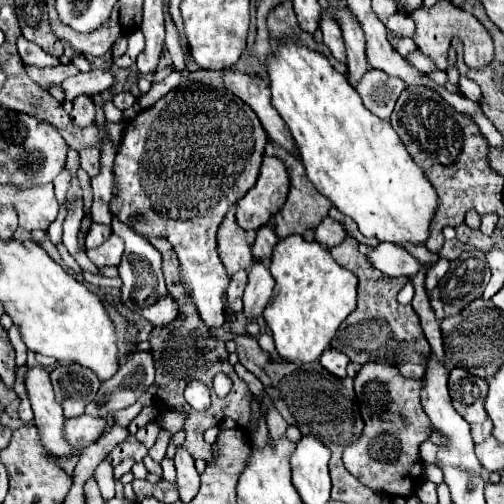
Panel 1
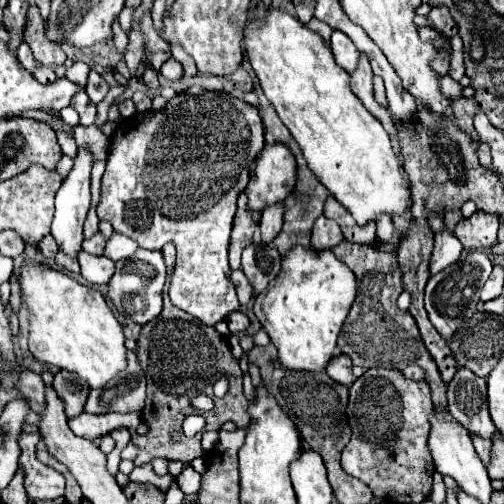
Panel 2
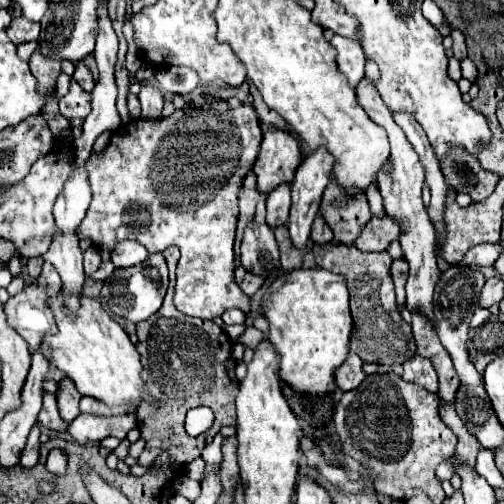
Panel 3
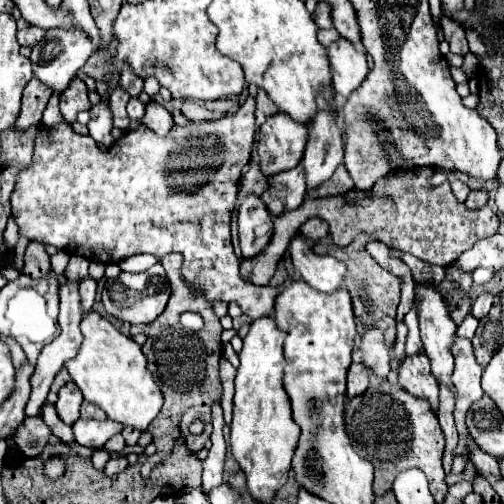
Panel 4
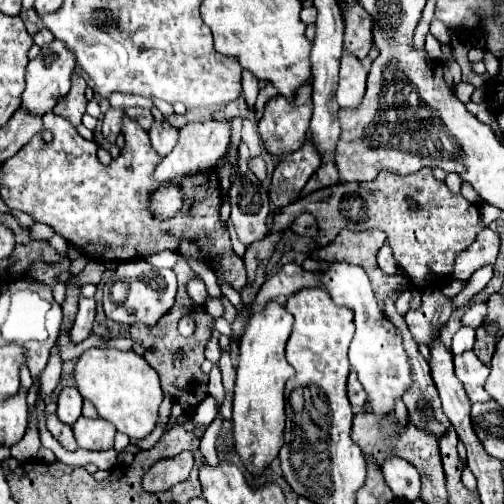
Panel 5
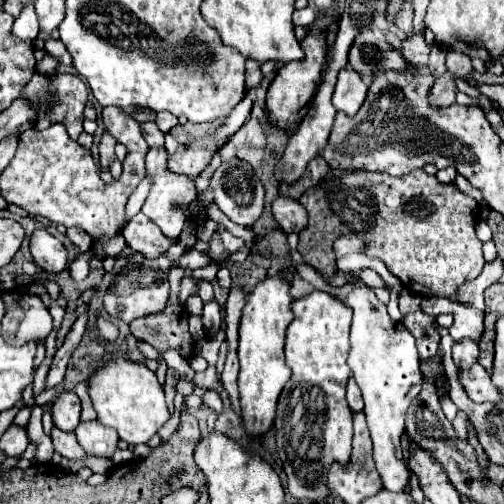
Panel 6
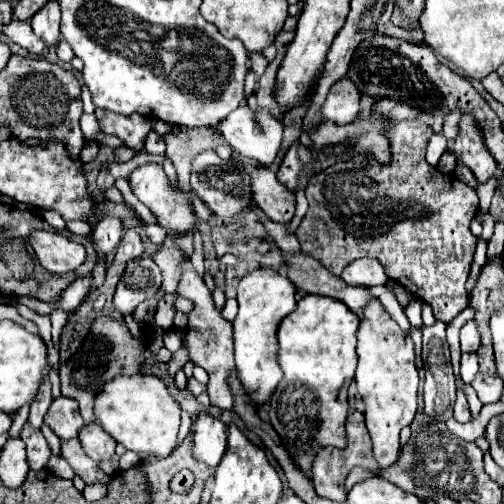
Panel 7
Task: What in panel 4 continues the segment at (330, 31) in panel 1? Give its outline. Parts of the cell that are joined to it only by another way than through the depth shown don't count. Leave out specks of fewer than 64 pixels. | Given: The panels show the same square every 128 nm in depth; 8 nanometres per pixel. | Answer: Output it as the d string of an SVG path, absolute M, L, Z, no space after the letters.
M348 40L332 42L328 48L332 66L332 86L338 98L348 98L366 78L366 54L358 52Z

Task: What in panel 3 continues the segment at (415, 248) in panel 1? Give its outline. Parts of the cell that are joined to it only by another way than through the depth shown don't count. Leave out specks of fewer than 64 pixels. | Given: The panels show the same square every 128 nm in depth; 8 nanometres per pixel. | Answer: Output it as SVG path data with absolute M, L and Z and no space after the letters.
M370 184L370 186L366 188L366 198L368 198L371 212L374 212L374 214L376 214L376 212L378 212L378 214L384 212L383 198L374 184Z

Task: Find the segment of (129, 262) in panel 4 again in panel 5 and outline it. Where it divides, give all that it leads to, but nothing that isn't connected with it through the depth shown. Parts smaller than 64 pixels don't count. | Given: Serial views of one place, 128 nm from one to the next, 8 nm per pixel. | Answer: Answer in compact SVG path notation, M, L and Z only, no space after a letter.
M164 250L164 252L154 254L148 262L150 262L152 266L156 266L156 268L172 268L172 266L176 264L176 260L178 260L178 254L174 254L174 252L170 252L170 250Z

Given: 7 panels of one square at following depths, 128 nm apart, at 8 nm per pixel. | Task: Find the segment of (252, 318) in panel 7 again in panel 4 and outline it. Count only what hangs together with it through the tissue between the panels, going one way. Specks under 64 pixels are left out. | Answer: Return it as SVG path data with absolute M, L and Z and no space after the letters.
M258 318L252 322L240 352L240 366L236 374L234 418L230 424L230 446L236 462L246 474L250 494L260 502L270 502L276 490L286 482L290 460L298 444L300 428L292 420L290 400L282 386L284 354L282 344L286 332L280 330L274 318Z

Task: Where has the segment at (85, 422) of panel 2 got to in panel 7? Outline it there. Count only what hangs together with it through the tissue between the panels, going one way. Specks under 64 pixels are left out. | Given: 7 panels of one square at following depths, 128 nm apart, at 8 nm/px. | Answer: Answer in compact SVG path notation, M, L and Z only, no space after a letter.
M98 422L82 426L78 440L82 442L84 452L96 462L102 462L102 460L108 460L114 456L116 442L102 430L102 426Z

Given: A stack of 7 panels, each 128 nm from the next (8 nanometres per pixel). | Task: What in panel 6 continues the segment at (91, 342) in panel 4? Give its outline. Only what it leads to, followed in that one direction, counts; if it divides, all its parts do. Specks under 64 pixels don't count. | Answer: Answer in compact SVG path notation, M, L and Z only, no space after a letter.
M114 360L106 368L98 370L90 376L90 398L94 410L98 412L98 420L104 426L110 426L118 432L120 440L128 442L130 446L148 444L152 436L170 420L170 410L164 400L162 384L158 382L156 374L142 364L134 364L128 360Z

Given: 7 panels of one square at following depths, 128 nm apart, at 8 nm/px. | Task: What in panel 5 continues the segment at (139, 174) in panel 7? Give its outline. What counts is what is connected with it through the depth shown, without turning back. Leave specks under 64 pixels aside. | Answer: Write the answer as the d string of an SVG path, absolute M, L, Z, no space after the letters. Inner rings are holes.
M154 120L152 132L150 132L150 142L158 156L166 156L178 142L178 130L174 130L168 122L160 124ZM170 182L170 184L160 186L160 188L152 194L148 208L152 210L152 214L154 214L158 220L168 220L168 218L176 216L176 212L180 212L180 208L182 208L182 198L184 198L182 186Z

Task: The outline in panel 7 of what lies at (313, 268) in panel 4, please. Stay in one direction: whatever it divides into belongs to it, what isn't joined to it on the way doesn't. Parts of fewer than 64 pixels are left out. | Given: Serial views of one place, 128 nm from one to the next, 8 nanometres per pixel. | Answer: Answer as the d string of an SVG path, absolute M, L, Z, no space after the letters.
M378 300L366 306L364 320L358 328L358 368L356 382L358 392L366 404L366 428L374 444L374 458L382 468L396 462L400 450L400 430L410 426L416 414L418 396L418 370L414 364L414 344L412 338L388 316Z

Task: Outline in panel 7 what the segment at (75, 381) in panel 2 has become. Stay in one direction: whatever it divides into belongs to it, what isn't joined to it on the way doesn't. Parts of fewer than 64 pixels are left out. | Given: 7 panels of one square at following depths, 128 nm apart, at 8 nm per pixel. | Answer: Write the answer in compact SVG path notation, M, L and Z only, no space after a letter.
M60 396L52 402L48 414L44 416L44 422L54 430L54 434L60 440L78 438L78 432L82 428L82 416L78 412L78 404L72 398Z

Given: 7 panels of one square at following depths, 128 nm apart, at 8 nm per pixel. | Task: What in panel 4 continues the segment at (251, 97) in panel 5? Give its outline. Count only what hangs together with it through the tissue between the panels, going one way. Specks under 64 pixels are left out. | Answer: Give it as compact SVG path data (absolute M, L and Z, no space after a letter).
M246 98L234 116L224 116L218 122L192 124L190 128L174 126L168 138L160 138L140 124L116 140L114 148L106 152L98 148L92 136L76 134L68 122L56 126L40 124L32 164L22 170L10 196L12 216L28 240L64 248L68 254L80 254L90 262L118 264L142 252L150 252L156 258L180 252L184 256L182 274L202 288L210 302L236 300L250 320L270 316L282 286L248 284L240 276L240 260L230 240L230 216L238 196L238 180L242 168L250 162L254 142L254 106L254 98Z

